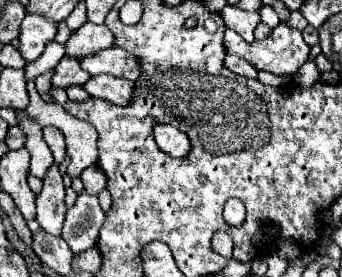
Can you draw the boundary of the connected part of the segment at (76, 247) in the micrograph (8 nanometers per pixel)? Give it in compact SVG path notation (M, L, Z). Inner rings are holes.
M85 190L78 194L73 207L67 210L61 237L78 255L90 247L96 247L100 227L104 223L104 211L98 197Z

